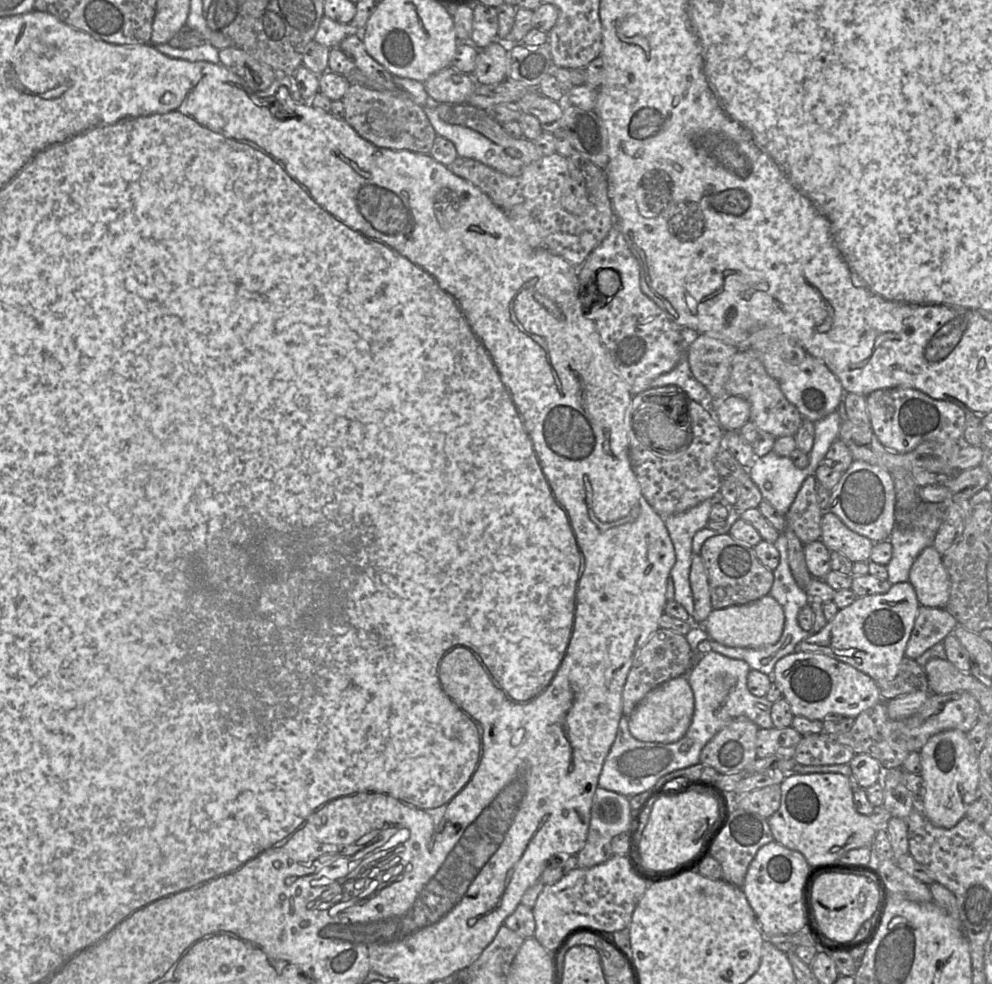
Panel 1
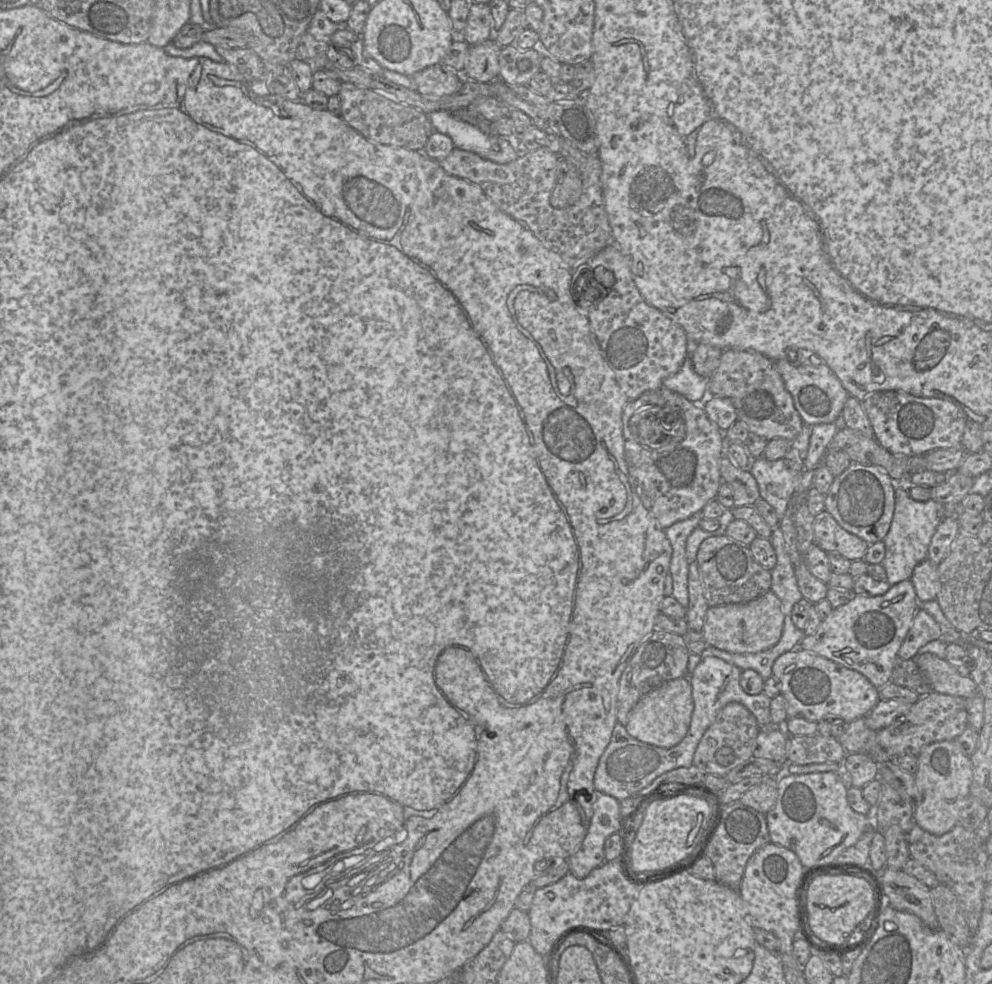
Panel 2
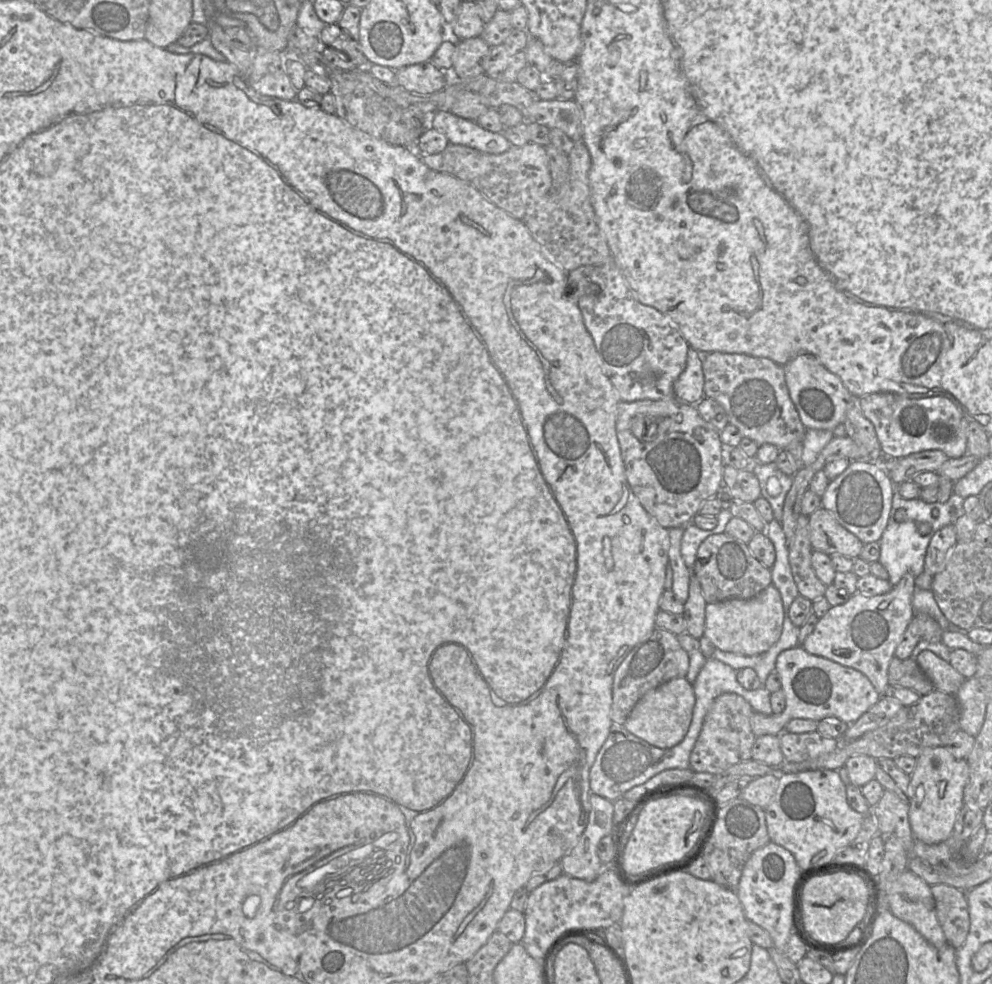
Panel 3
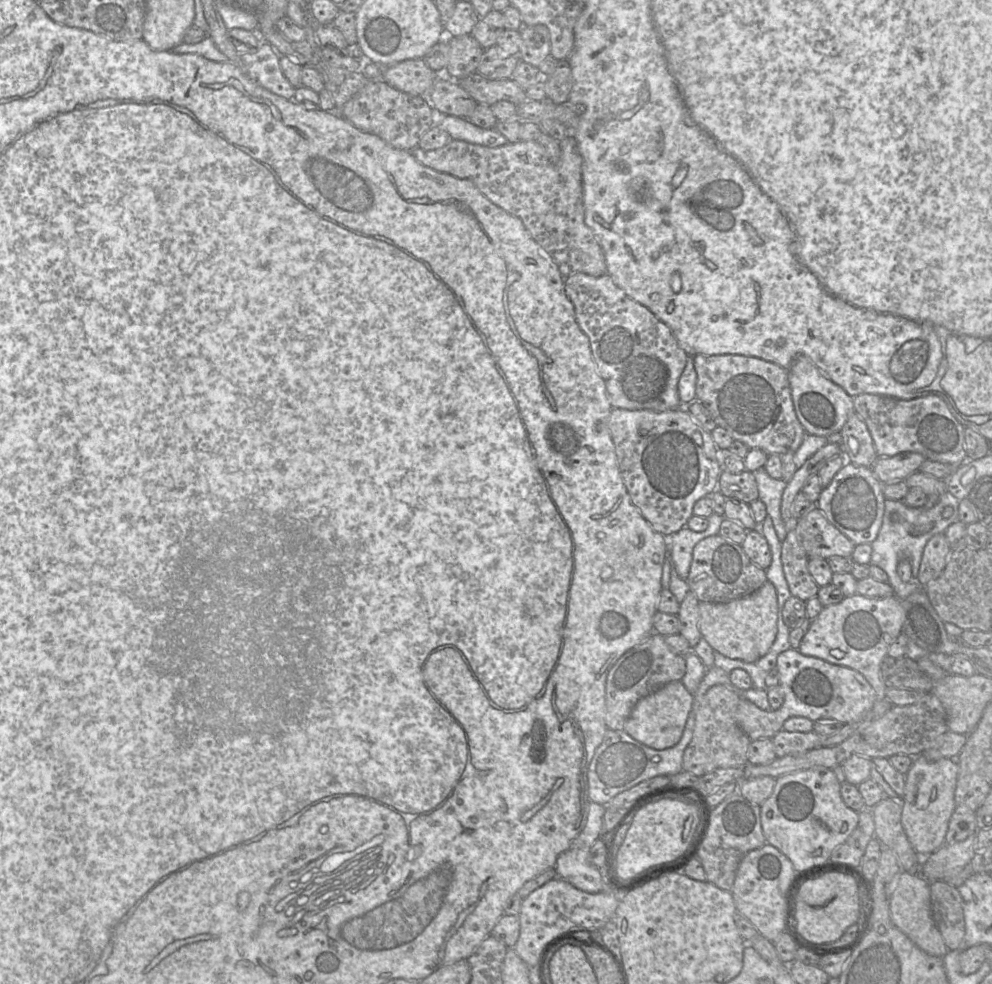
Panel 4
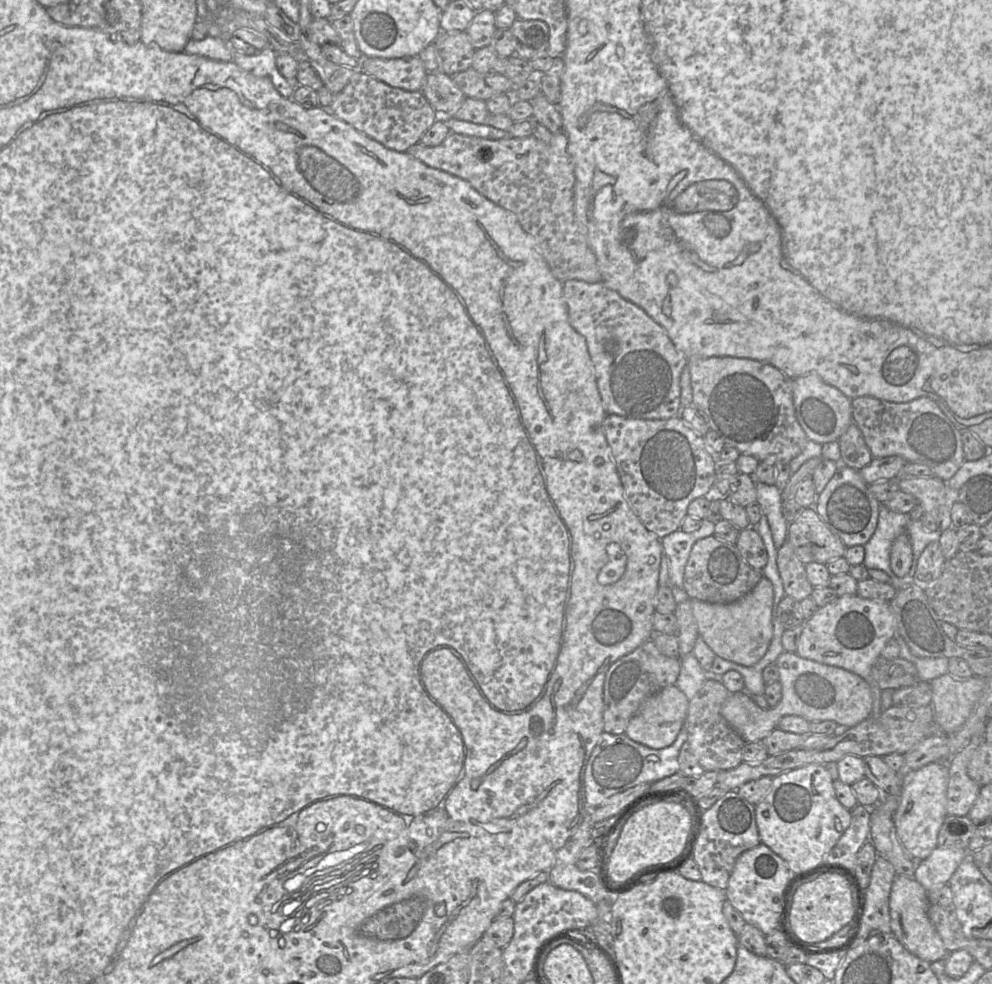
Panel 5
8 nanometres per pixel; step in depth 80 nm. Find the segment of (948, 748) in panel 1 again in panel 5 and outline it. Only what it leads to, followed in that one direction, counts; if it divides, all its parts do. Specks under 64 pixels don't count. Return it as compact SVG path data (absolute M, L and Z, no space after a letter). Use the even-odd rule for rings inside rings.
M947 762L929 763L902 779L899 806L893 820L898 839L916 861L926 859L937 847L938 833L948 815L946 810L948 779Z

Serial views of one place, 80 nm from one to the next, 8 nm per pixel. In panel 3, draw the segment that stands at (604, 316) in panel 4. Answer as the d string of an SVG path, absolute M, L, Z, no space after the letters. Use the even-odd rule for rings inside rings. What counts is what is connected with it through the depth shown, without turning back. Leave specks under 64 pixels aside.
M613 260L601 266L580 266L567 273L568 292L577 303L603 370L622 402L673 398L673 386L686 367L689 344L669 316L641 303Z

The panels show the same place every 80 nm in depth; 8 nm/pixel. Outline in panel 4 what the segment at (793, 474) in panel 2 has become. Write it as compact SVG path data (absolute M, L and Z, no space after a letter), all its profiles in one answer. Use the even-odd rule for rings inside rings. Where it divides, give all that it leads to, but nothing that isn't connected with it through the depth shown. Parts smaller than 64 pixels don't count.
M759 468L752 473L758 486L759 500L765 504L767 514L773 522L777 537L783 542L790 529L790 526L781 517L782 495L787 482L782 479L771 478L764 468Z

